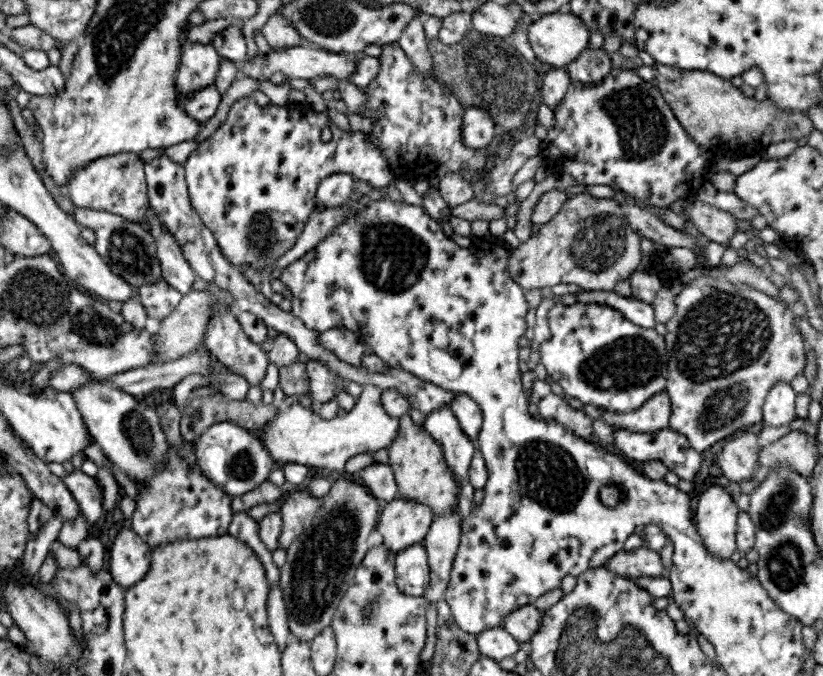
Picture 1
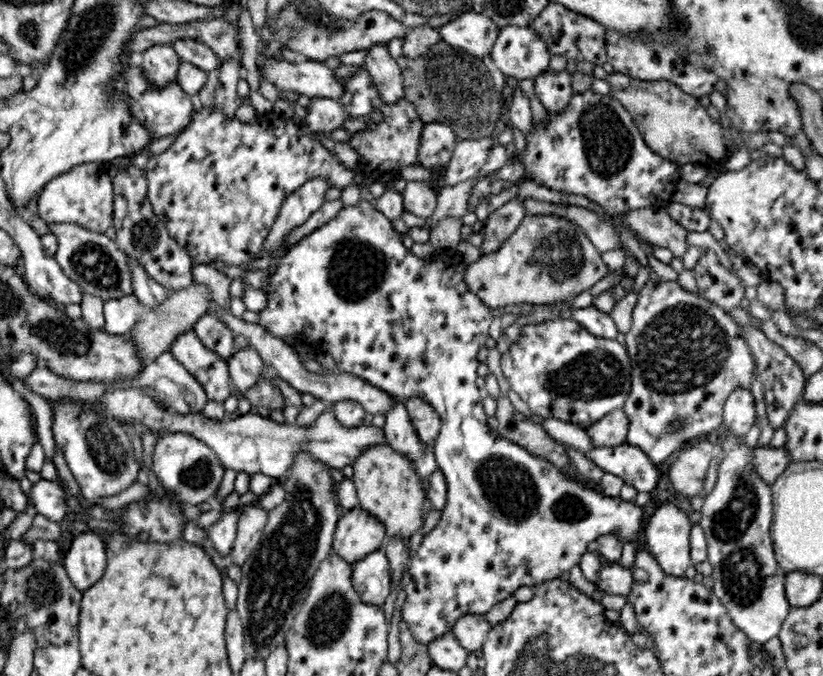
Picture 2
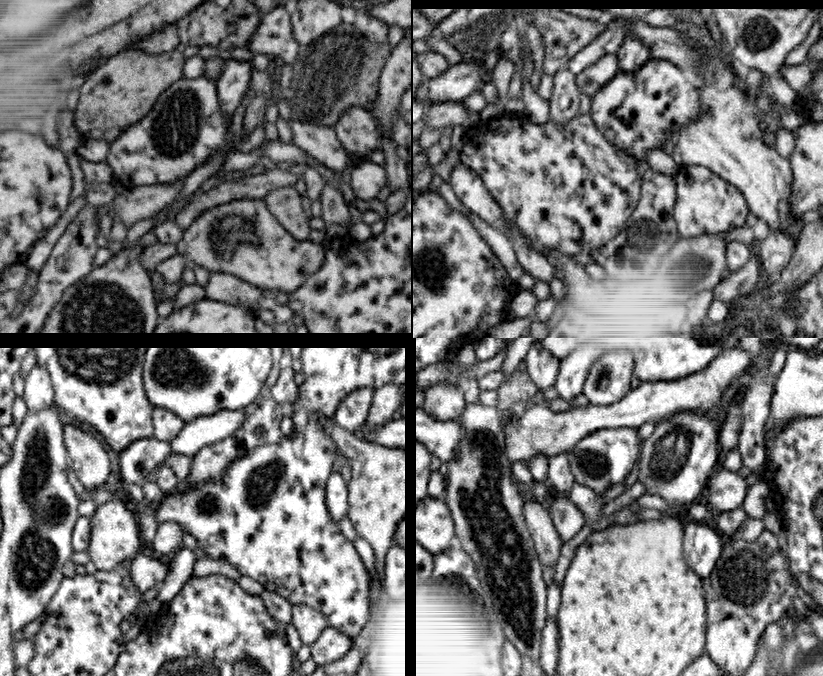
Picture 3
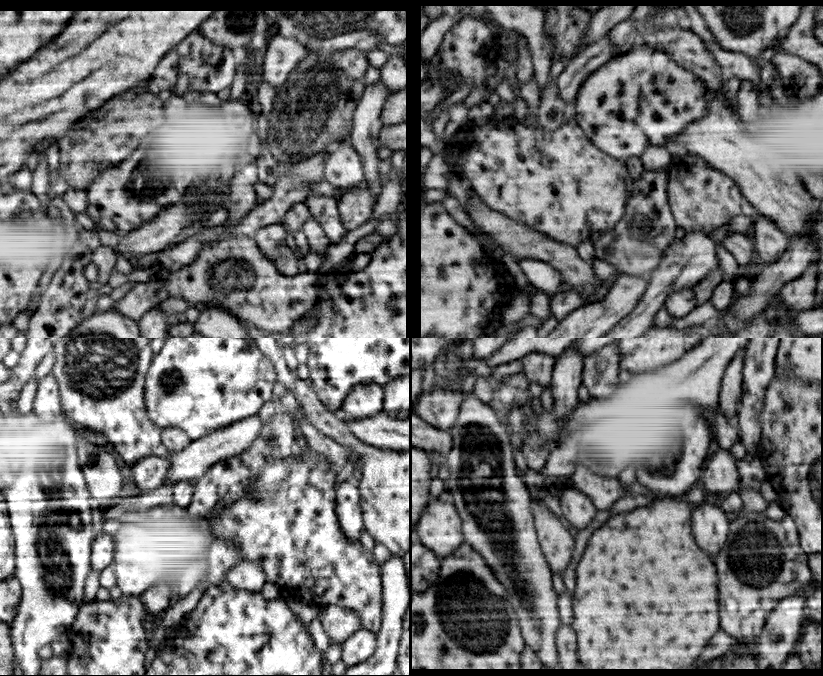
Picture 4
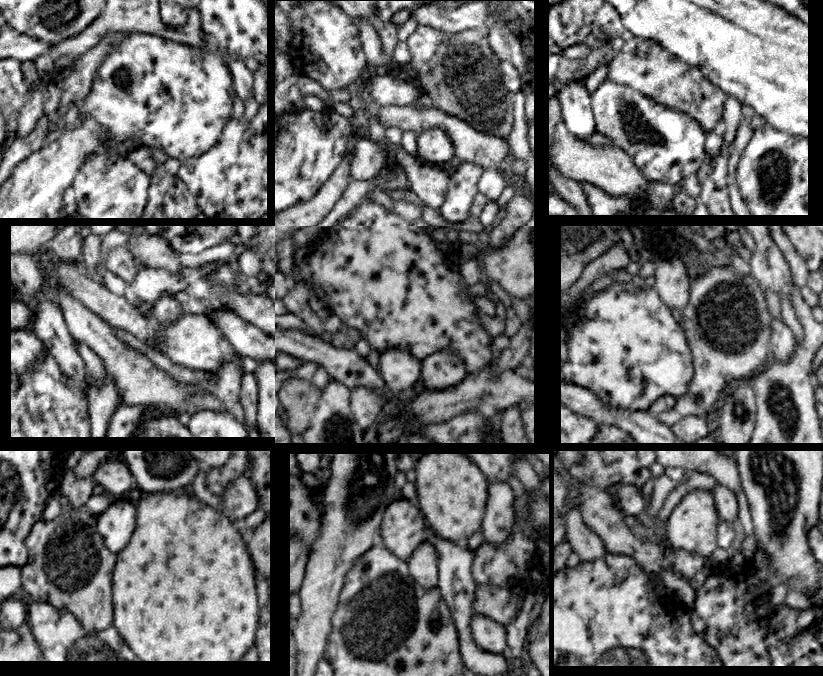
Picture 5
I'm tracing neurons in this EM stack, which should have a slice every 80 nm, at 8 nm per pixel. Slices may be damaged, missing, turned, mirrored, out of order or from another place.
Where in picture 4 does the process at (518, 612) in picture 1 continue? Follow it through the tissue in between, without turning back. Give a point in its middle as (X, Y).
(340, 623)

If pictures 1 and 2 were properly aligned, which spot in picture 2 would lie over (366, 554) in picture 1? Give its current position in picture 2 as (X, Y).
(324, 565)

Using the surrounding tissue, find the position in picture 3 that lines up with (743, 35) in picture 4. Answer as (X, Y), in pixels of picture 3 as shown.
(758, 49)

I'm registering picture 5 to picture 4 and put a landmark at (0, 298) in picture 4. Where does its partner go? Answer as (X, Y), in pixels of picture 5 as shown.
(821, 239)

